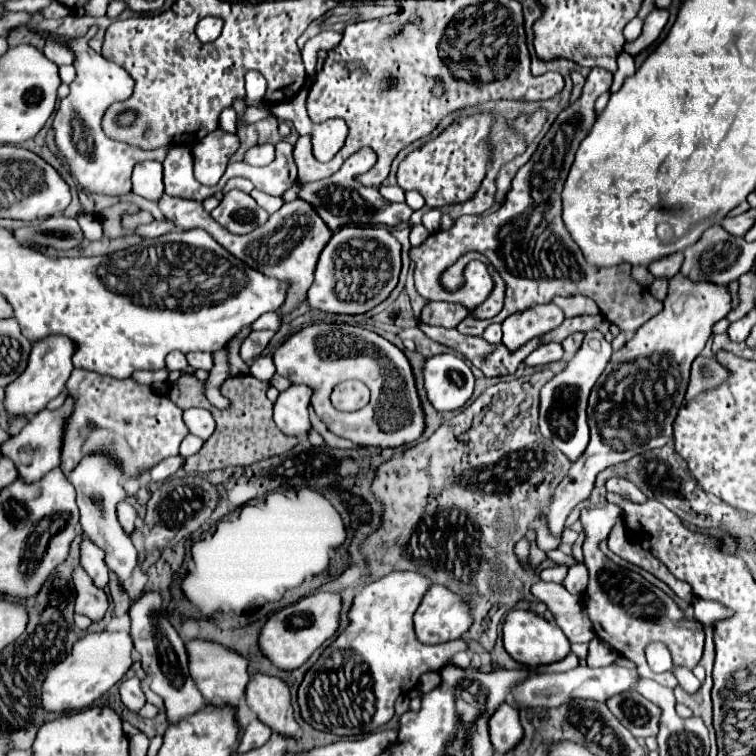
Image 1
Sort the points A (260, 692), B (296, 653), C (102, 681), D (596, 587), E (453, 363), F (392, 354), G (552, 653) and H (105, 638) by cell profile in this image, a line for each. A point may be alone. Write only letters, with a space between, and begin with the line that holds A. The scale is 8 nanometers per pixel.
A
B
C H
D
E
F
G

